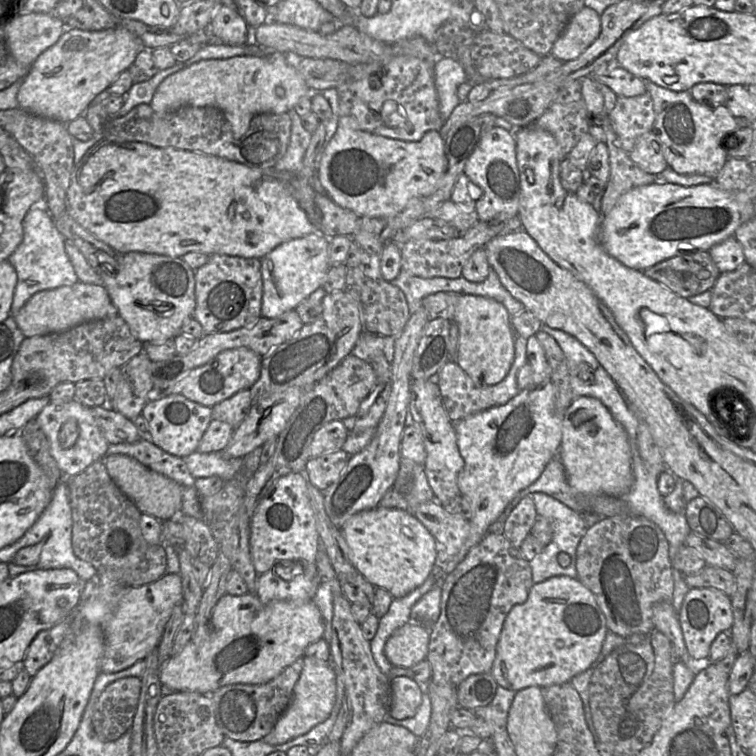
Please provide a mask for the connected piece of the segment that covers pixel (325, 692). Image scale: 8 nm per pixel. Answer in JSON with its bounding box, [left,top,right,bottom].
[262,657,336,745]

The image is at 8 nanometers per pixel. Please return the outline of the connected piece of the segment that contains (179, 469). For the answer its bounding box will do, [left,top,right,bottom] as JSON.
[105,438,195,487]

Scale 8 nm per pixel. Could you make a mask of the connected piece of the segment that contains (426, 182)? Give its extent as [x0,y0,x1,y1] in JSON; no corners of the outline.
[316,115,446,218]

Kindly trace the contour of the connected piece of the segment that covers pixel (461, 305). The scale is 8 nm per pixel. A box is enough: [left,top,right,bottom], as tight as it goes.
[451,294,516,386]

